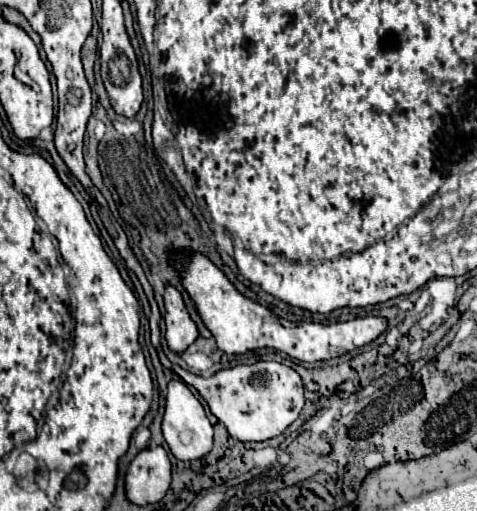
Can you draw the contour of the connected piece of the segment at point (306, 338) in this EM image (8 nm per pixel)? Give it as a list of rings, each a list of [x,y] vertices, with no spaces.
[[[197,254],[197,258],[189,262],[189,274],[185,274],[183,288],[195,300],[199,316],[203,318],[205,326],[215,336],[217,346],[225,354],[243,354],[247,350],[257,350],[257,348],[275,348],[279,352],[289,354],[291,358],[297,358],[303,362],[317,362],[317,360],[329,360],[329,358],[347,354],[355,348],[361,348],[373,342],[387,328],[387,320],[377,316],[355,318],[355,320],[337,322],[337,324],[315,324],[315,322],[295,324],[285,318],[279,318],[271,310],[261,306],[259,302],[243,296],[229,282],[229,278],[203,254]]]

